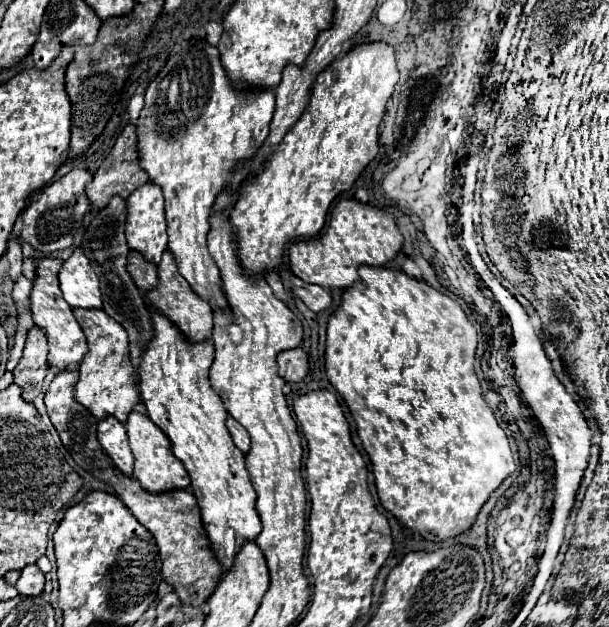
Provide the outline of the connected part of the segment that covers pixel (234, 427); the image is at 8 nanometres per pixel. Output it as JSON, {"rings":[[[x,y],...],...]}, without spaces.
{"rings":[[[227,418],[227,430],[231,432],[231,438],[233,438],[233,442],[243,450],[243,452],[247,452],[249,450],[249,432],[235,420],[235,418]]]}

